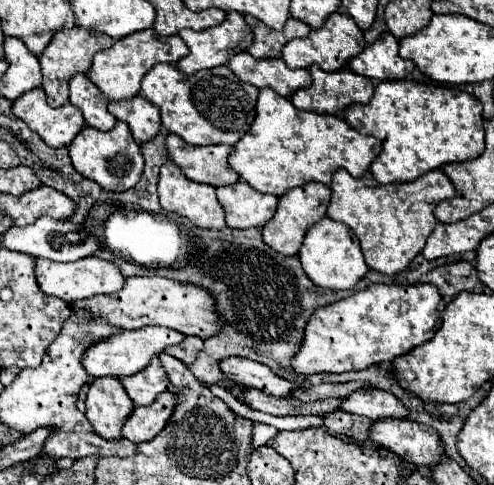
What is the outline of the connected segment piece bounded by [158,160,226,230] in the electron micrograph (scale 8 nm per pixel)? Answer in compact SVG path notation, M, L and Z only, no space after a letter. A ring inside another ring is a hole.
M166 162L160 168L160 182L158 182L158 196L160 196L160 206L168 212L174 212L178 216L188 218L194 226L198 228L208 228L208 230L222 230L226 226L226 214L216 198L216 188L210 184L198 184L188 180L180 168L174 162Z

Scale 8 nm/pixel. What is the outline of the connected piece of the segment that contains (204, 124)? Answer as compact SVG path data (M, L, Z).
M158 64L142 78L140 94L160 108L164 128L168 128L188 144L234 146L250 130L258 88L240 82L228 70L228 66L200 70L198 74L184 76L172 64Z

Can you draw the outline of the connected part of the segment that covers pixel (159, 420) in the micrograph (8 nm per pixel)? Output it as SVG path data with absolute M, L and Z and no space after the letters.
M162 392L154 404L136 406L136 410L126 418L122 426L122 436L130 442L146 442L152 440L168 422L174 410L176 398L172 392Z

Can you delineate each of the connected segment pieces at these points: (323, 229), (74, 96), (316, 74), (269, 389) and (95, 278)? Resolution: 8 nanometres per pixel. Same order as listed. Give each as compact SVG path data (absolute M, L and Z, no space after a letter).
M322 218L306 232L306 238L302 242L298 256L308 278L316 286L322 286L328 290L352 290L370 270L364 262L360 242L354 236L354 232L346 224L334 222L330 218Z
M76 74L70 80L70 104L84 114L86 124L92 128L112 130L116 126L116 118L106 110L108 100L86 74Z
M310 66L308 68L312 76L312 86L296 90L290 100L298 110L312 110L312 112L326 112L326 114L338 114L350 104L368 104L372 94L374 94L374 82L372 78L354 74L348 68L342 68L338 72L324 72L320 66Z
M226 358L220 362L220 370L240 386L258 388L270 396L288 396L296 388L294 382L276 376L268 366L248 358Z
M98 256L82 258L76 262L54 262L46 258L36 258L36 280L44 294L56 296L64 302L82 300L82 298L90 298L96 294L112 294L124 286L124 276L114 266L114 262L102 260Z

